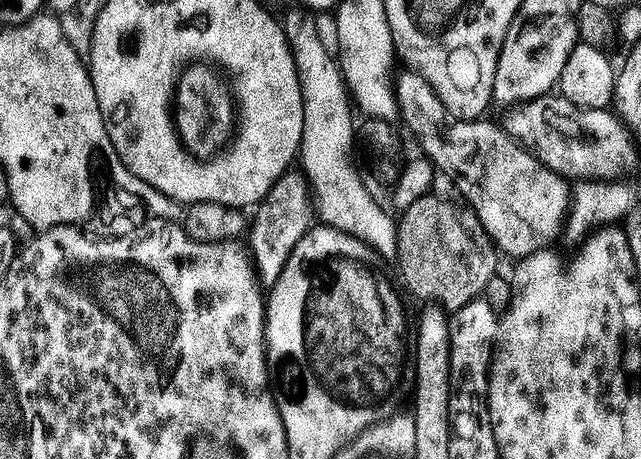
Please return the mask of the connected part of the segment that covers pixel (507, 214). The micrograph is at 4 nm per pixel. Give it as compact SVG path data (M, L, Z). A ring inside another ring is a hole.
M412 70L405 73L395 81L394 97L399 104L399 115L412 131L409 133L428 144L428 152L432 152L448 172L456 172L460 188L480 209L485 224L504 248L516 252L516 256L528 256L528 252L536 252L536 248L546 248L558 235L566 203L559 171L551 172L547 163L536 164L536 160L528 160L520 148L512 148L512 138L503 127L495 128L487 122L450 123L448 109L426 78Z

